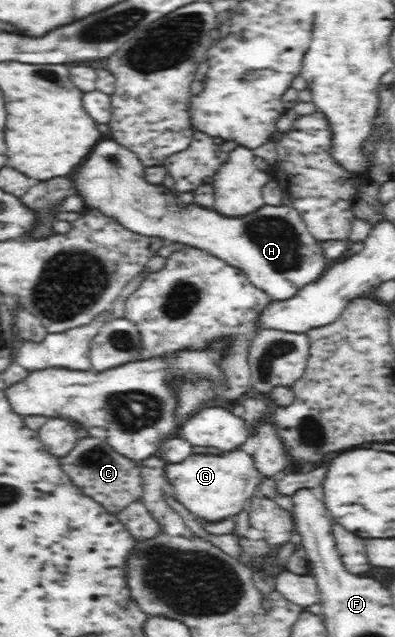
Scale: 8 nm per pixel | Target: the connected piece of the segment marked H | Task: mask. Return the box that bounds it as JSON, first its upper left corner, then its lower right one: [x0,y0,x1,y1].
[72,140,327,302]

